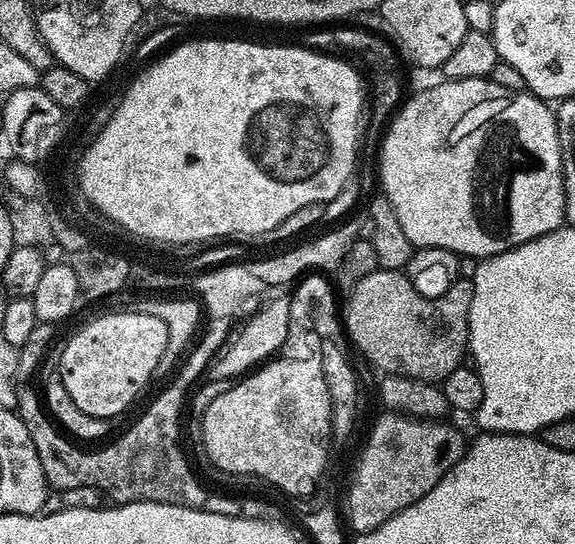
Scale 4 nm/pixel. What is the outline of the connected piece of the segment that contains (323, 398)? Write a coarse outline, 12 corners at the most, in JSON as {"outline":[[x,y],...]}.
{"outline":[[323,356],[275,357],[203,411],[231,477],[307,491],[333,439]]}

